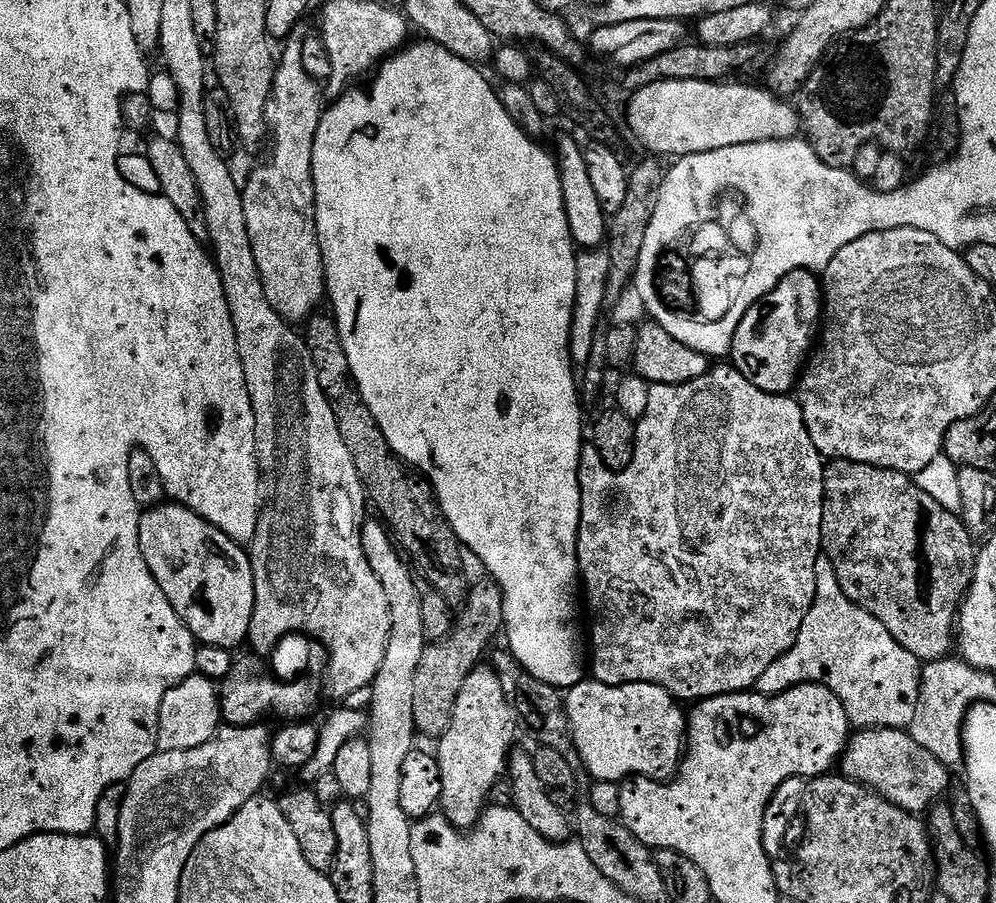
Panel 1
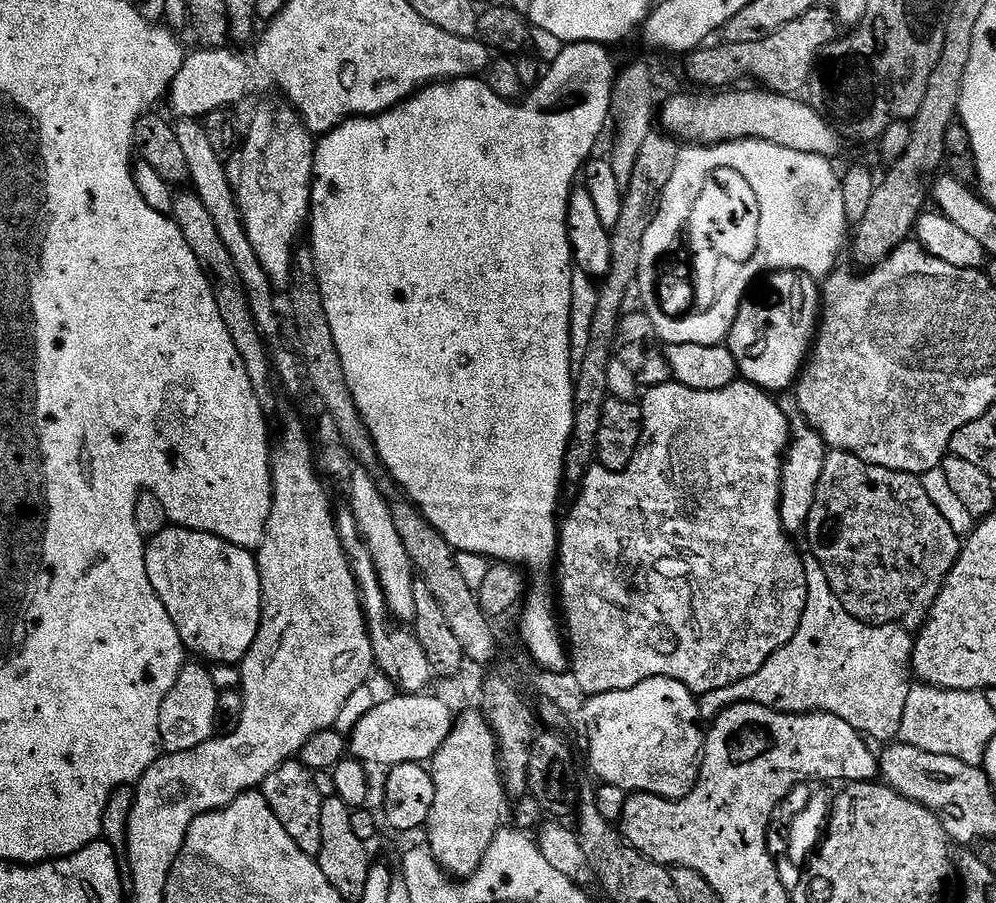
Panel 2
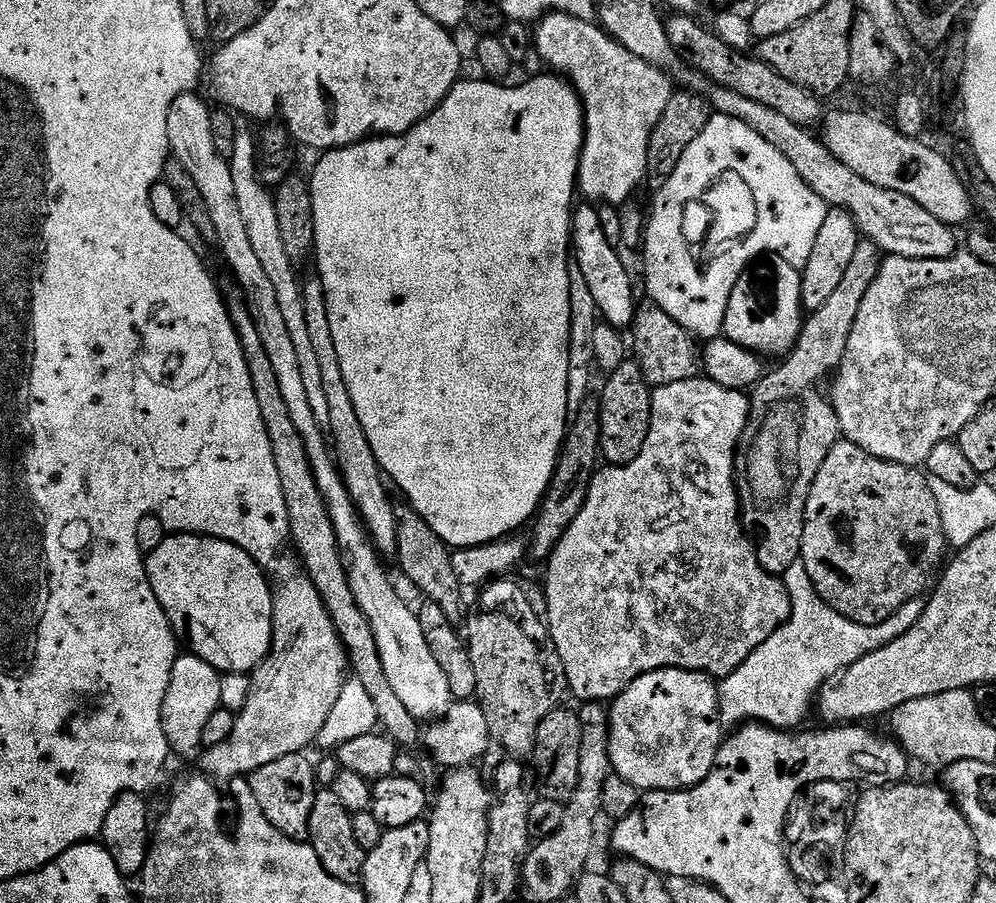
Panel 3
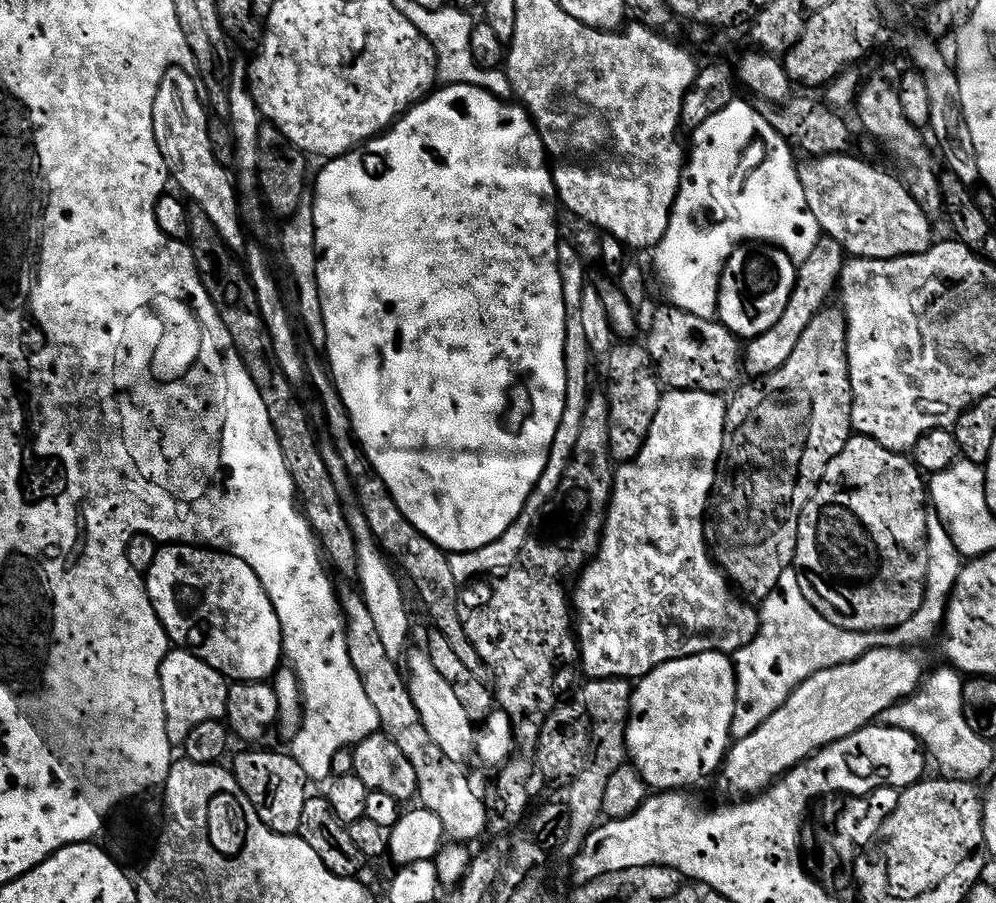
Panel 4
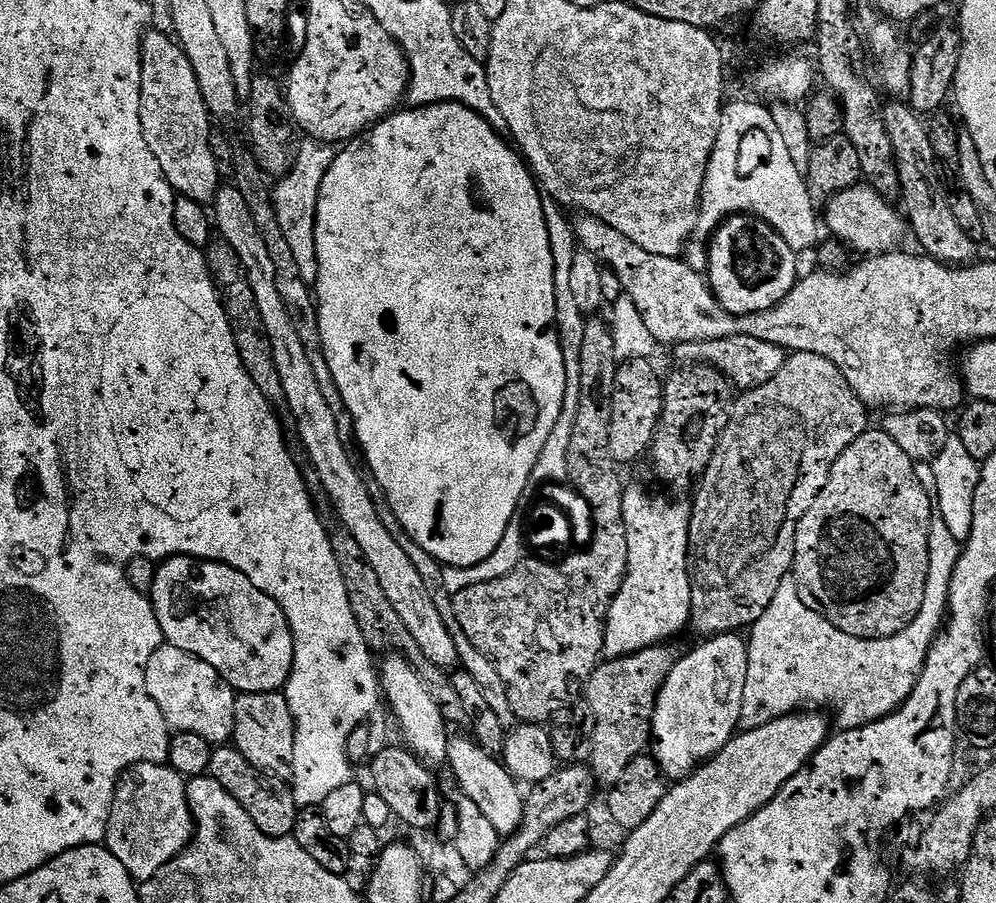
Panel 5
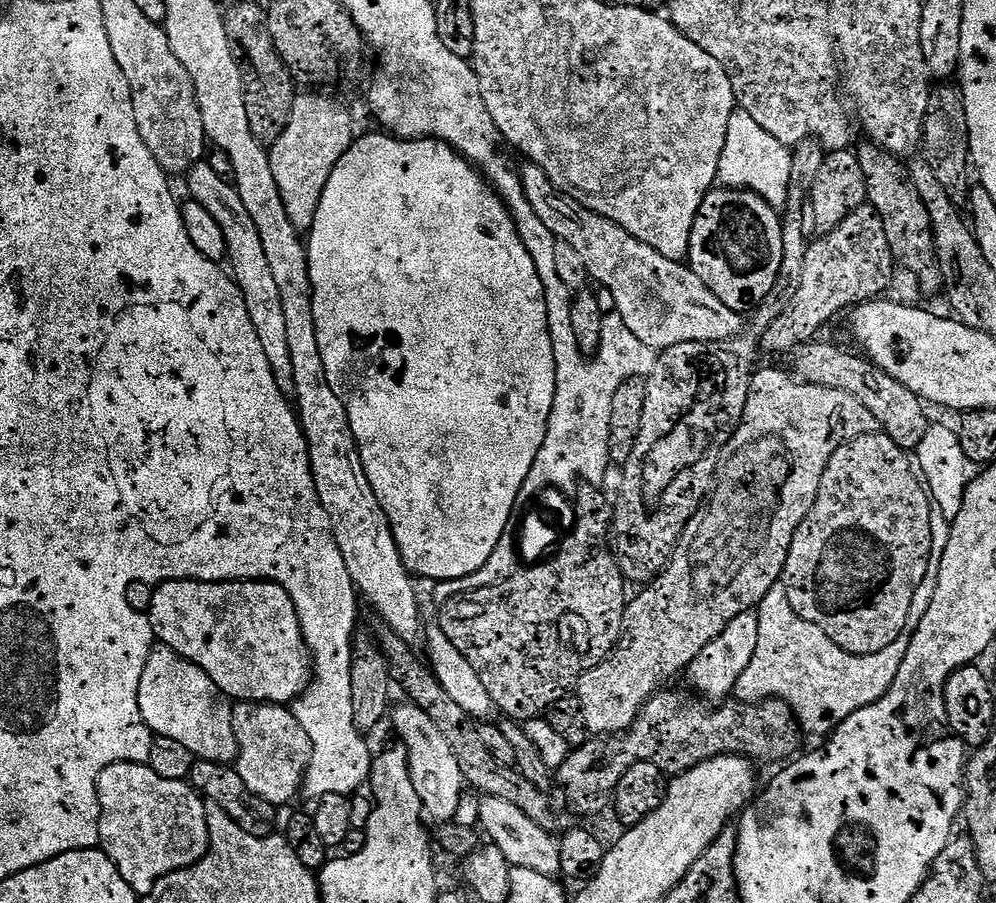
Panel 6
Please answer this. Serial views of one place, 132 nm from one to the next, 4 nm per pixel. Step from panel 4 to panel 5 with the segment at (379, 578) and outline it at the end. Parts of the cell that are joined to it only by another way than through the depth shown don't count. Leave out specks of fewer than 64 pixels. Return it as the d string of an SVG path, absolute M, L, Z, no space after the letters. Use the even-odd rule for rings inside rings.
M388 654L383 657L384 665L378 668L382 685L382 696L392 707L400 728L404 731L403 743L407 745L413 756L419 758L425 765L443 765L448 758L448 741L450 739L449 725L446 723L437 702L430 698L428 690L423 686L411 665L399 654Z

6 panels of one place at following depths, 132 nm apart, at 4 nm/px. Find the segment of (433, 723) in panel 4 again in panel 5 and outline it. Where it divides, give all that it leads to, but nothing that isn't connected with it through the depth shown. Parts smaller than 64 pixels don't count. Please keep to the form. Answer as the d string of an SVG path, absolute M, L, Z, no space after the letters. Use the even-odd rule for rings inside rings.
M467 735L449 739L447 767L452 767L456 780L460 783L459 791L486 814L486 818L498 830L501 838L513 836L520 829L522 814L524 813L525 793L520 793L521 785L516 781L507 768L497 757L492 756L486 750L482 750L475 739Z

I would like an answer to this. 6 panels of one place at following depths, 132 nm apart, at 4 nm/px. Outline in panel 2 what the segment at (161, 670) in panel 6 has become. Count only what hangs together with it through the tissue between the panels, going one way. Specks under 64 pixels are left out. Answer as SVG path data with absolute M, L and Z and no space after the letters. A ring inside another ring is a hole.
M200 662L185 663L178 674L178 682L174 682L174 690L170 690L170 694L166 694L166 702L162 702L160 742L163 751L170 753L194 750L194 746L202 746L207 740L213 739L217 731L215 728L218 728L216 703L219 701L220 693L214 686L211 671Z

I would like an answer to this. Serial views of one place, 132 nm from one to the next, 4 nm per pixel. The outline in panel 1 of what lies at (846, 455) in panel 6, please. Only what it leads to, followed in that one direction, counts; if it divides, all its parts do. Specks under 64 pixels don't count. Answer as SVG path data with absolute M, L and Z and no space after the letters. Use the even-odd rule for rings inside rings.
M833 460L825 467L824 513L822 514L822 542L820 543L823 555L830 558L830 562L834 566L834 574L842 586L846 598L850 598L862 610L874 614L874 618L878 618L878 622L882 622L882 626L886 626L886 630L890 630L890 634L895 640L903 648L910 650L910 654L914 654L921 662L943 660L951 653L948 652L951 648L953 651L954 637L958 632L960 606L964 603L965 596L968 595L968 588L972 584L976 569L978 548L977 545L972 544L975 544L974 537L968 533L959 515L950 510L942 510L942 506L938 506L938 502L934 502L934 498L930 498L930 494L926 494L926 490L919 488L909 473L895 472L889 468L879 468L849 460Z

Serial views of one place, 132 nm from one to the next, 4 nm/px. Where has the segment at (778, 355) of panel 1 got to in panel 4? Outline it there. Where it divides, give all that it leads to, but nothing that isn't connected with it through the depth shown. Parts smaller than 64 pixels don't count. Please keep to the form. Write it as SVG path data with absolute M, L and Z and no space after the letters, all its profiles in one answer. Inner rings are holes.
M745 242L736 247L720 275L719 323L738 338L755 340L766 334L788 308L798 265L774 244Z

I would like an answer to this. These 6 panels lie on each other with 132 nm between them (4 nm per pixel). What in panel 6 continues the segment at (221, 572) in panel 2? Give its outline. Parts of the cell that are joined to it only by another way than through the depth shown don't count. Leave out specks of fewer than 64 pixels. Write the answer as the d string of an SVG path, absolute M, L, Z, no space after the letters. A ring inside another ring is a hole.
M166 580L153 591L152 605L146 615L148 621L152 624L153 637L163 647L174 650L182 658L197 664L220 687L220 691L233 701L251 702L254 704L283 704L288 706L308 687L312 662L308 654L308 647L304 641L304 635L300 629L300 619L296 613L296 607L290 598L290 594L286 594L286 590L282 586L271 584L268 580L226 580L223 584L211 584L201 580Z

